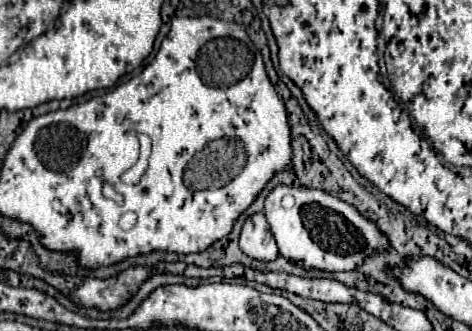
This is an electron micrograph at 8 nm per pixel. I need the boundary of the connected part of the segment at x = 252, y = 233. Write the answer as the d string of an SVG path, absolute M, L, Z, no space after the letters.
M262 212L254 214L246 220L242 234L240 234L240 250L254 260L272 262L280 256L276 240L268 228L268 222Z

